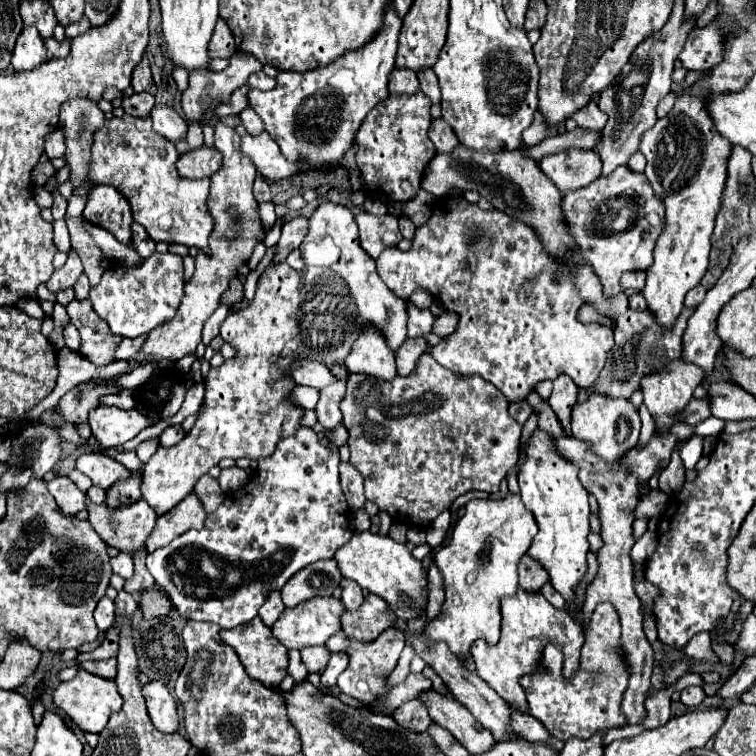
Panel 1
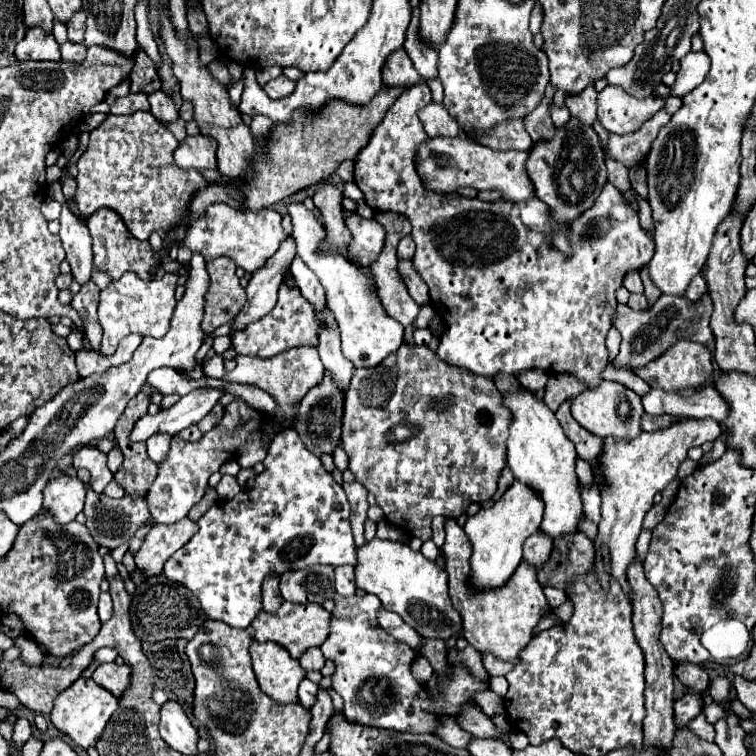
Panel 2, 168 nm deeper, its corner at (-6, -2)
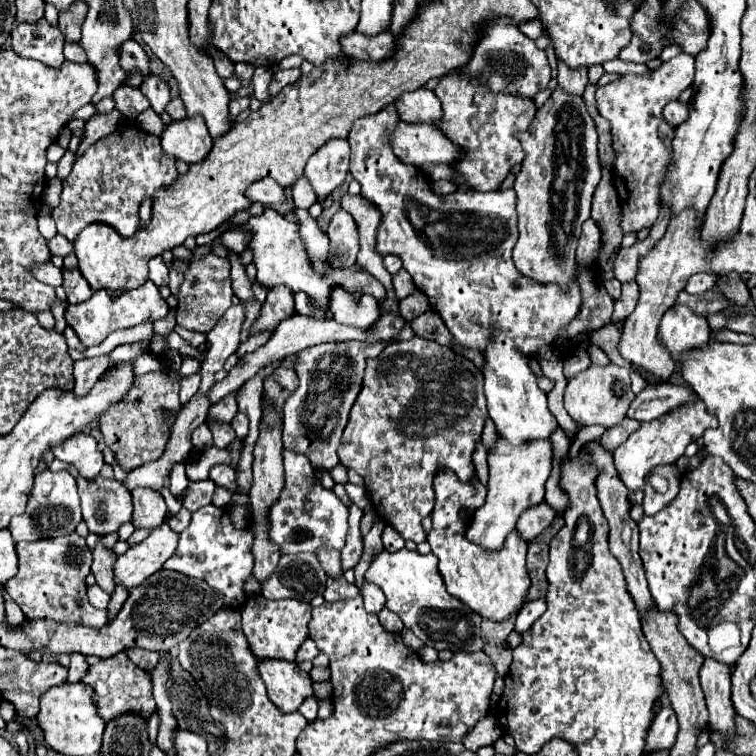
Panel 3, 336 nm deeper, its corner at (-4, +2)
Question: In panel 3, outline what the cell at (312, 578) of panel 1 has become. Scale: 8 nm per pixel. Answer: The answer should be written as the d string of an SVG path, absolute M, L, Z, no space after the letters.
M311 553L281 555L277 571L261 583L265 599L299 599L309 603L315 595L323 595L327 575Z

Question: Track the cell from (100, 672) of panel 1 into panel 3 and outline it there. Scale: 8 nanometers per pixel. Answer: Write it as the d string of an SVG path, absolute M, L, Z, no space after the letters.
M125 653L113 655L109 659L99 661L97 665L91 665L81 679L81 683L93 687L93 699L95 707L99 707L99 717L103 721L117 719L119 715L127 711L135 711L135 715L143 715L143 719L149 719L155 711L155 701L151 695L151 681L149 675L139 669Z

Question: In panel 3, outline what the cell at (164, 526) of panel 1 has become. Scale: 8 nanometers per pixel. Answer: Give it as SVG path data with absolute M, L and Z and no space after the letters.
M167 523L153 529L145 541L117 557L115 585L123 585L129 591L131 587L137 587L147 577L157 573L167 557L171 557L177 549L177 539L179 535L171 531Z

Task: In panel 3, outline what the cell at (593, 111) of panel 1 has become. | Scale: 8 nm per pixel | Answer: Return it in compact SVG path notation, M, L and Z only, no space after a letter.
M557 61L557 81L559 81L559 87L563 87L565 91L569 93L575 93L575 95L583 95L589 79L587 79L587 69L571 69L567 67L565 63L559 63Z

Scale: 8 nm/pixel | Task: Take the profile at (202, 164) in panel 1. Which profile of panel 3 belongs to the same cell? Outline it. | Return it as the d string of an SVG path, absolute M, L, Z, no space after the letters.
M185 117L171 121L161 133L163 151L185 163L201 161L213 147L213 139L205 127L203 117Z

